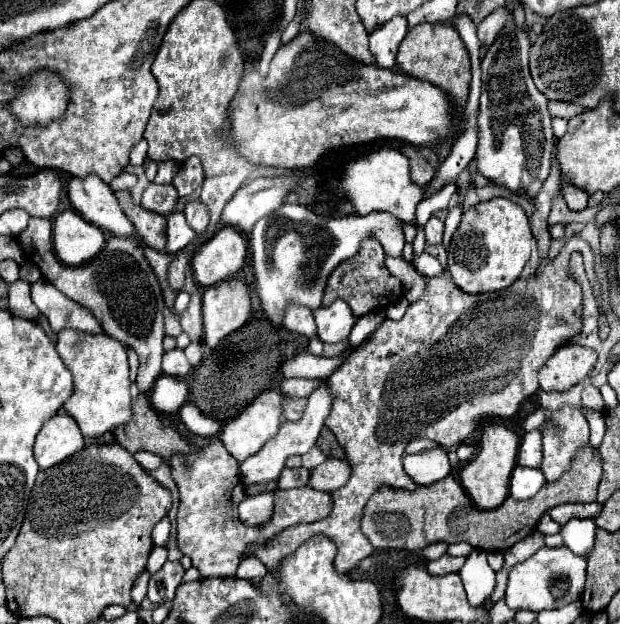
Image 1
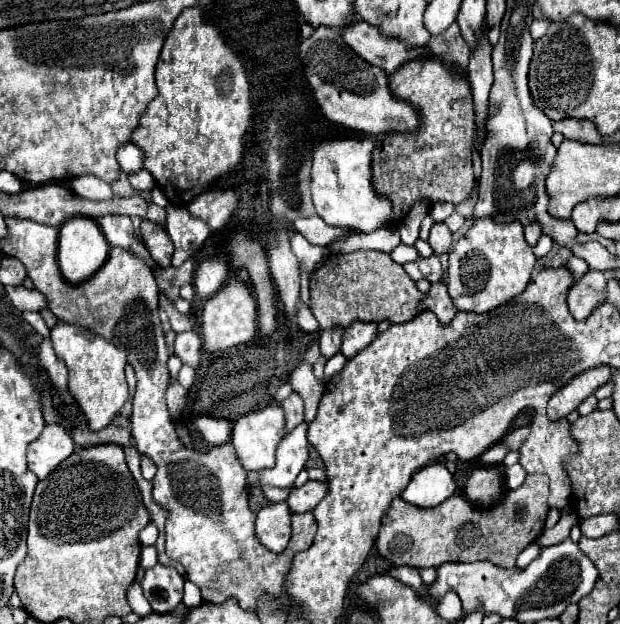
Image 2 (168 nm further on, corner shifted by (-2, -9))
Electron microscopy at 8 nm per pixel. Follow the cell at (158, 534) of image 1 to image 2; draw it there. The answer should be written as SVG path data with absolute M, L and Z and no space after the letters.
M148 523L148 525L138 533L138 537L140 537L140 543L142 543L142 545L154 545L156 539L158 539L158 529L156 529L156 525L154 525L154 523Z

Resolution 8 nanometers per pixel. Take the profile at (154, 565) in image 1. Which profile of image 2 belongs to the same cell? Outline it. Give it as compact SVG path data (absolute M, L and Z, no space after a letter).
M142 547L142 553L140 553L140 565L144 569L150 569L152 565L156 565L156 549L154 547Z

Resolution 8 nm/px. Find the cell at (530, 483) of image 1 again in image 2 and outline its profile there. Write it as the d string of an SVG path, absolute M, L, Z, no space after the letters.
M512 465L512 467L502 467L502 477L504 477L504 489L516 489L524 483L526 471L522 465Z

